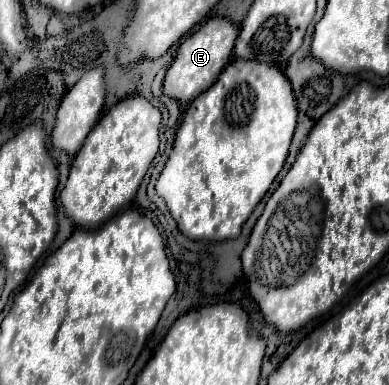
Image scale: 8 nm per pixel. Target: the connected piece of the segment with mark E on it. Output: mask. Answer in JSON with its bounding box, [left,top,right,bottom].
[164,17,240,103]

